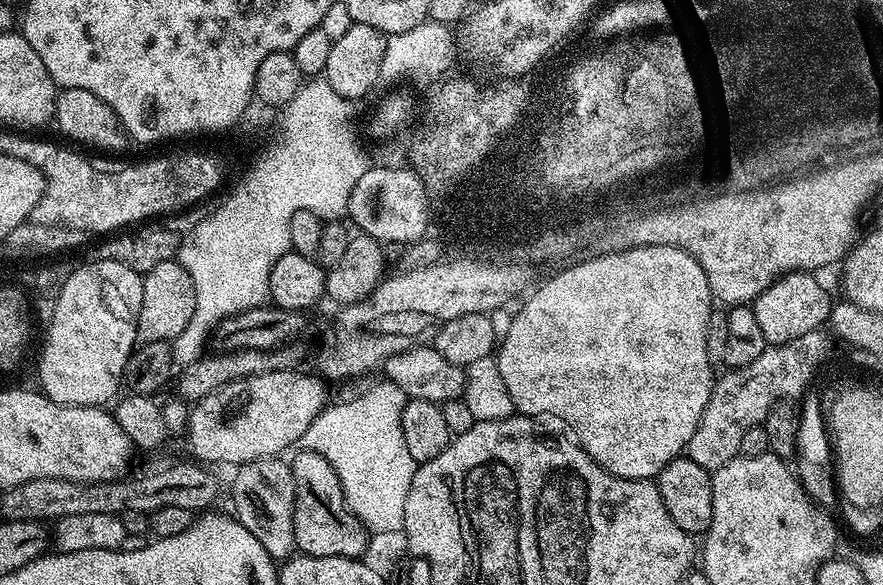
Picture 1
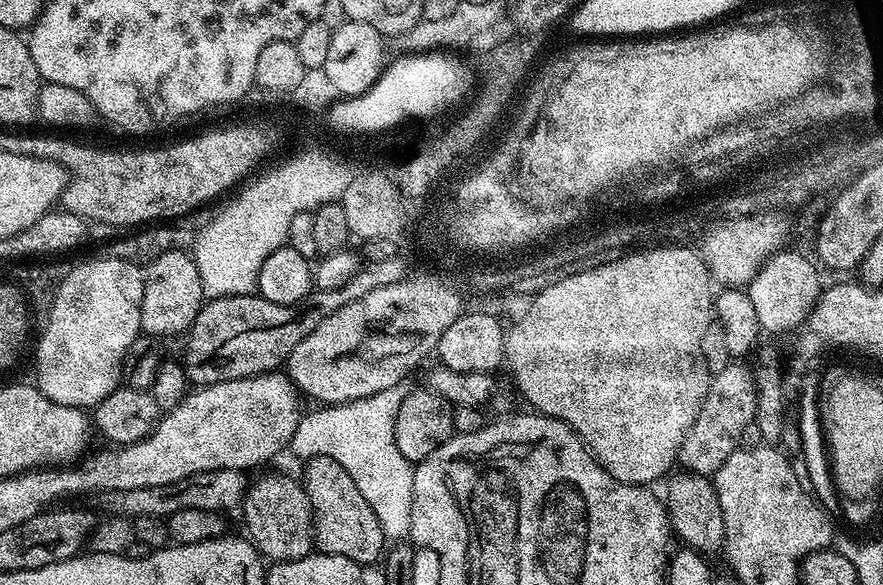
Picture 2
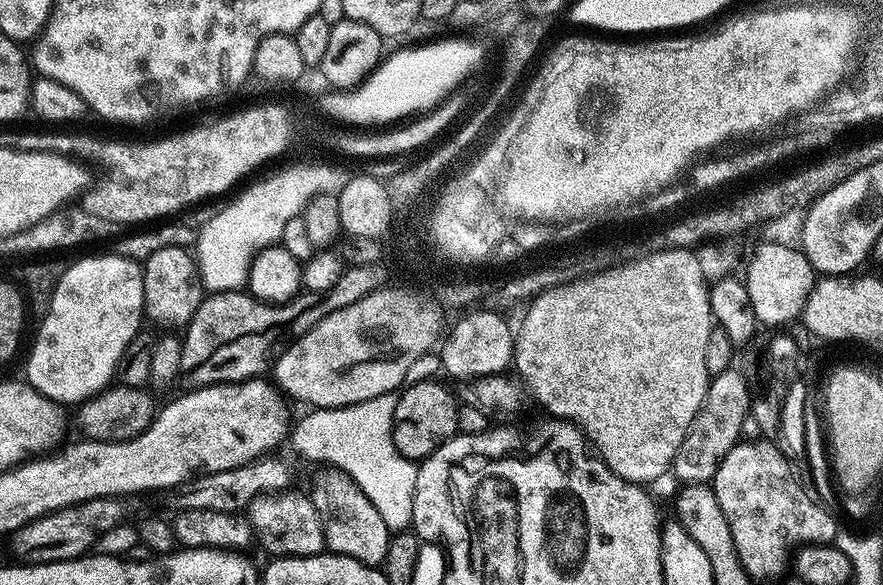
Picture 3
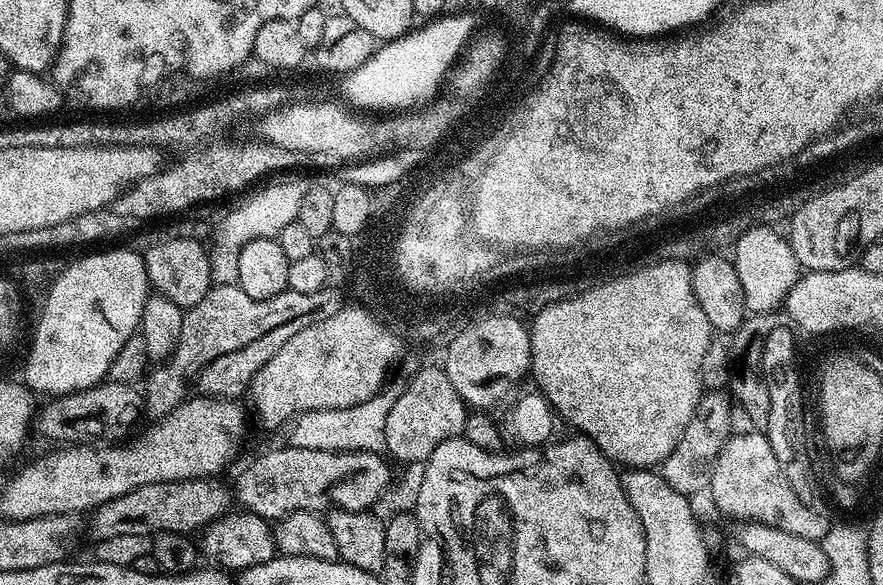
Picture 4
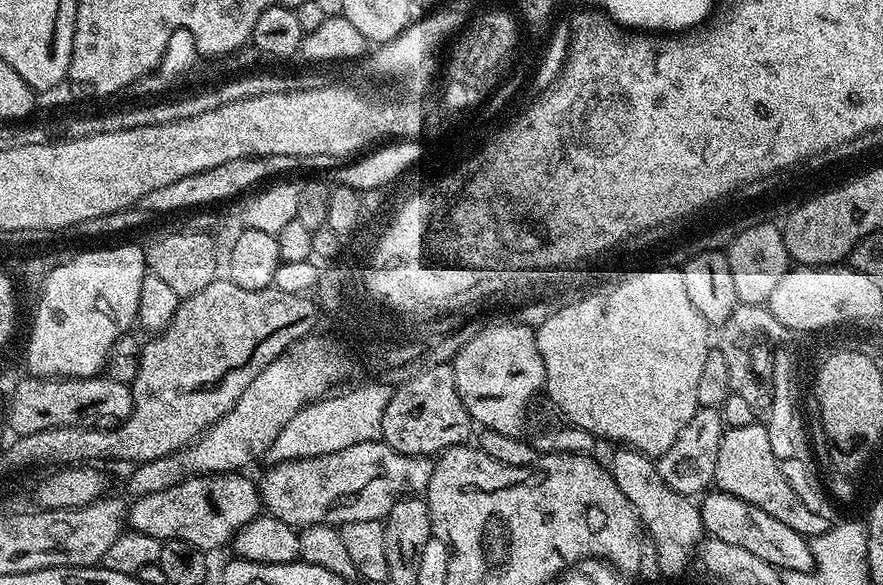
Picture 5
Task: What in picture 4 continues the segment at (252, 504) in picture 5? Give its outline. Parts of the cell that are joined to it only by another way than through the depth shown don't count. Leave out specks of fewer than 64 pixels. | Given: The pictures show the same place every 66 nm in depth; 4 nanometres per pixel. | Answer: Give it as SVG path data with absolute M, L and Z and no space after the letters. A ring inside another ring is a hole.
M205 478L203 480L171 480L170 482L154 482L153 484L147 484L146 486L138 486L134 490L130 490L126 494L122 494L118 498L114 498L110 502L106 502L102 506L98 506L91 513L90 519L92 521L88 524L88 532L93 536L93 541L99 542L105 540L106 538L114 538L117 534L138 534L139 536L154 537L157 536L160 532L182 532L185 534L196 534L201 530L208 527L209 524L212 524L217 520L219 516L225 515L233 507L234 496L230 491L229 485L228 488L224 484L219 484L221 481L216 478Z

